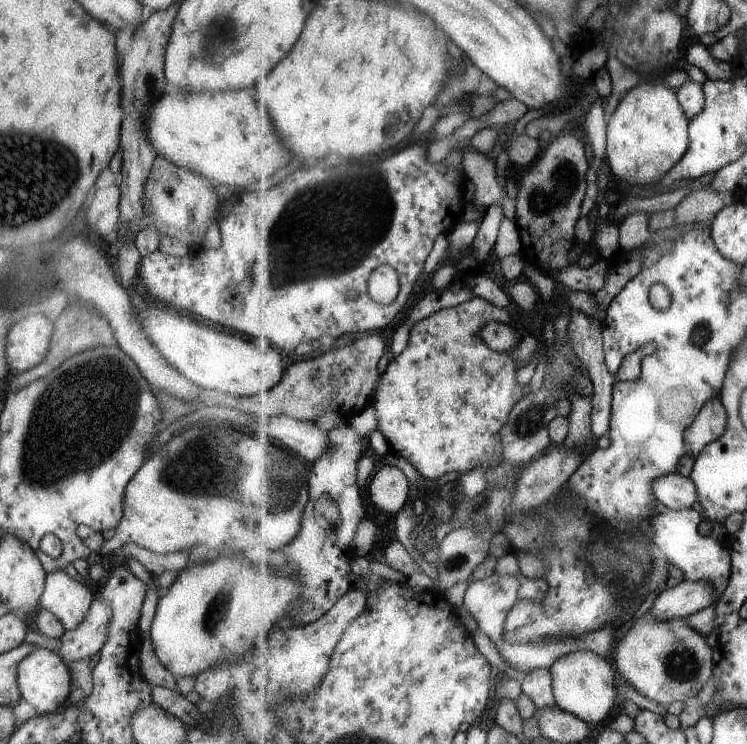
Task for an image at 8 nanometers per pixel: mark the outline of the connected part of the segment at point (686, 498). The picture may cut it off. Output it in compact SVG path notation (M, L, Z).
M674 472L661 479L655 489L659 500L669 509L688 510L694 508L696 502L700 501L699 490L694 479L682 473Z

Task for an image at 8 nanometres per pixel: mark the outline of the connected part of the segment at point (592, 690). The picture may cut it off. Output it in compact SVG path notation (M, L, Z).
M579 650L557 660L553 669L553 681L558 706L578 715L582 720L602 724L618 706L616 668L610 660L594 651Z

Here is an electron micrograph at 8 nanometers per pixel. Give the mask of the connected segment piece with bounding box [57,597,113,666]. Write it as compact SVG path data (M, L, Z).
M102 597L98 598L92 601L86 620L80 623L75 629L65 631L60 640L58 640L57 652L68 666L69 663L74 660L80 660L86 657L90 658L91 656L94 656L94 654L100 652L108 638L112 613L110 603Z

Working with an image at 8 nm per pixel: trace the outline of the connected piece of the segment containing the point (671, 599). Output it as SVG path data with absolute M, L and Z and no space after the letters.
M681 579L680 584L662 591L650 610L659 621L669 621L689 617L717 602L711 583Z

